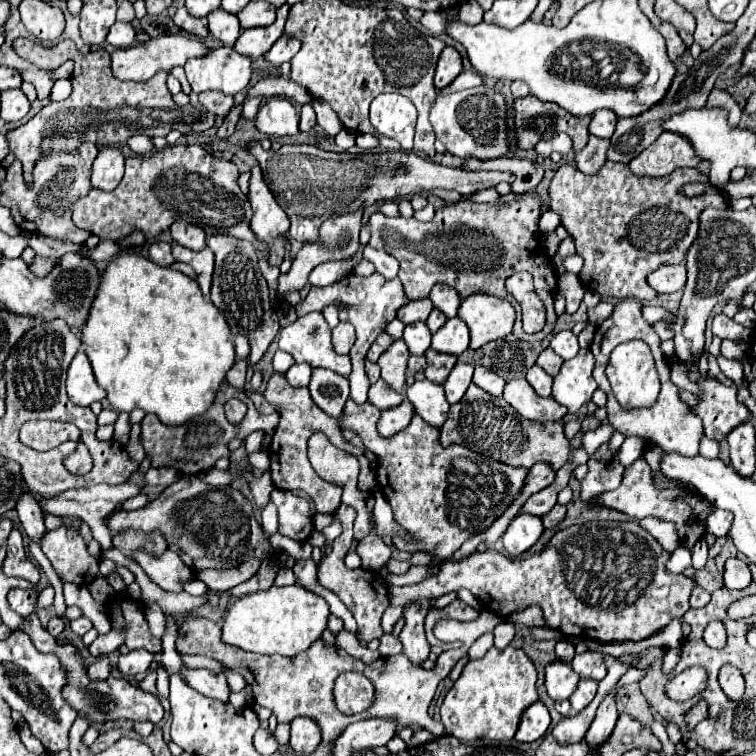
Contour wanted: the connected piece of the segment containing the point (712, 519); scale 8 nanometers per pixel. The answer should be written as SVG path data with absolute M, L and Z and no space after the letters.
M713 508L709 518L707 518L707 532L715 534L715 536L727 536L727 530L731 528L733 522L733 514L721 508Z

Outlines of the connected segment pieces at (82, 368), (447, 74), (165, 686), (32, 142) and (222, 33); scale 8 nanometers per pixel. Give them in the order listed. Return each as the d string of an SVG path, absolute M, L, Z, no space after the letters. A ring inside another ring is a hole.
M79 350L67 370L67 394L73 404L89 406L95 400L105 398L105 390L95 382L91 362L83 350Z
M445 46L445 50L439 56L437 72L435 72L435 86L443 88L451 84L461 72L461 56L453 46Z
M165 666L157 668L157 696L167 698L169 696L169 672Z
M93 50L87 56L79 54L75 60L75 70L71 74L73 94L61 102L49 102L39 114L35 114L27 124L7 132L7 142L11 154L21 160L25 172L31 172L41 152L69 152L79 150L83 142L93 142L95 146L125 146L135 134L145 134L149 138L167 136L171 130L185 134L201 132L213 126L215 116L201 112L193 106L177 106L165 84L167 74L157 74L147 82L125 82L117 80L111 72L111 60L107 50Z
M215 10L207 16L209 20L209 34L217 40L221 40L223 44L227 46L233 46L235 40L239 38L241 34L241 26L239 26L239 20L237 16L233 14L227 14L225 10Z

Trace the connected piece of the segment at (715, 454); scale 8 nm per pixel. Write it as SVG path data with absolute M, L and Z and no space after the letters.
M703 438L701 454L703 454L703 458L719 458L719 442L709 440L709 438Z

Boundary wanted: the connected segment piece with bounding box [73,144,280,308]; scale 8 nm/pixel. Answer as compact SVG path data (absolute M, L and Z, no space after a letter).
M199 144L167 146L165 150L157 150L153 156L145 156L141 160L139 156L127 158L125 176L119 186L111 192L91 188L91 192L75 204L73 222L101 240L113 242L127 238L137 230L145 238L155 238L163 230L169 230L177 220L195 224L209 236L229 234L233 238L247 240L259 256L259 268L269 286L271 305L277 308L280 305L280 302L275 302L280 269L269 264L267 244L255 238L255 232L251 230L251 204L239 190L237 178L239 170L231 160L219 160Z

